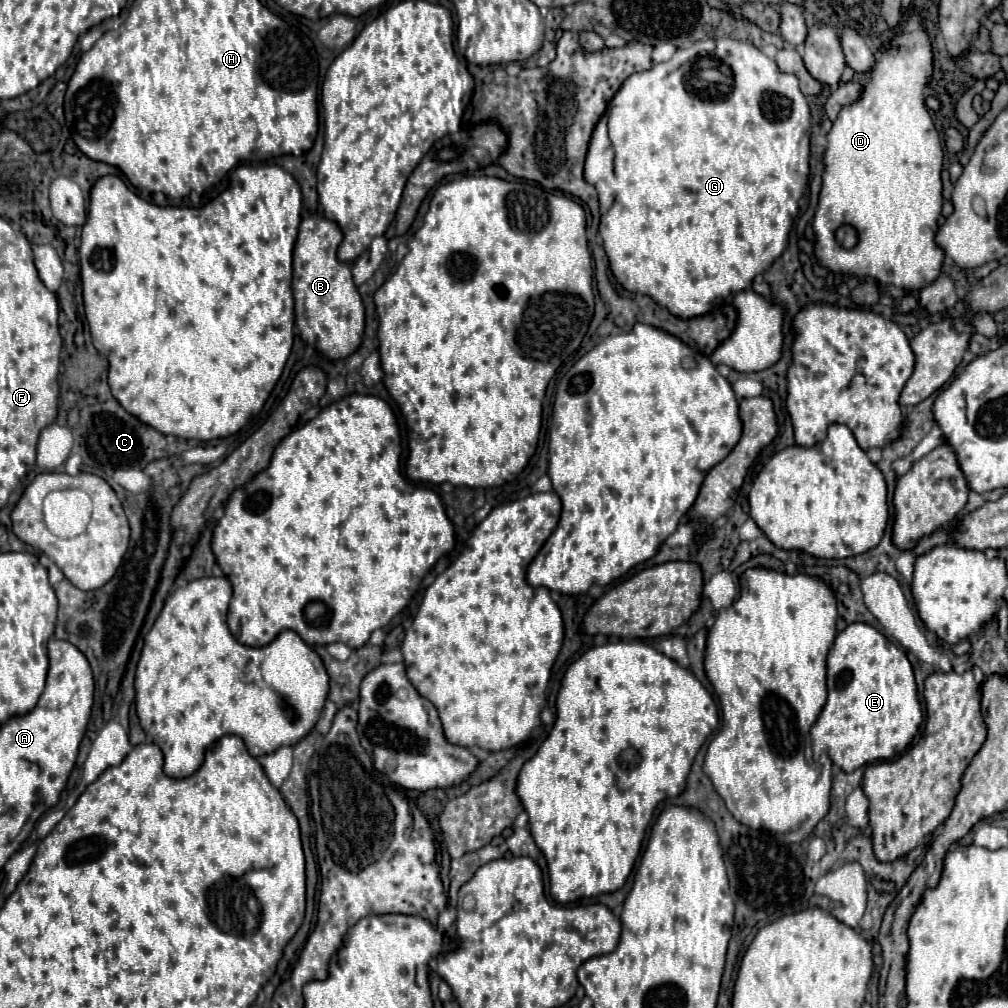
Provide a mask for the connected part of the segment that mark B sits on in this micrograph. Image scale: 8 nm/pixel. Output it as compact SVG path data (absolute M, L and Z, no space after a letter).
M308 212L302 218L294 246L292 292L296 304L296 328L302 340L316 340L316 348L330 360L352 354L360 346L364 332L364 306L352 280L350 264L336 258L340 242L342 232L334 220Z

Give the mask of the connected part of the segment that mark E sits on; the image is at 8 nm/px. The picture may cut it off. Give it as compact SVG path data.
M854 622L846 626L834 640L832 650L826 658L826 680L828 680L828 700L810 728L812 736L812 750L814 754L826 752L830 760L840 766L844 772L854 772L856 768L876 762L876 760L894 760L898 758L914 734L922 724L922 708L916 696L916 682L912 664L906 658L906 652L886 640L876 628Z

